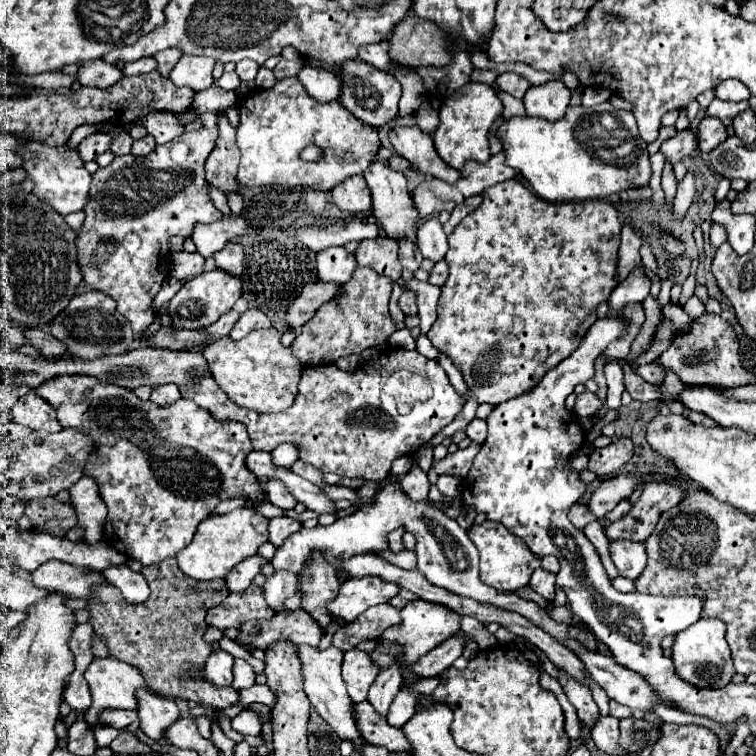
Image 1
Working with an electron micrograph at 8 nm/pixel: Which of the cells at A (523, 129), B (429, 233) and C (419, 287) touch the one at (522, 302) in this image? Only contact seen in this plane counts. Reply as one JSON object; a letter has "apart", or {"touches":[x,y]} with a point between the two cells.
{"A":{"touches":[565,201]},"B":{"touches":[447,247]},"C":{"touches":[436,311]}}

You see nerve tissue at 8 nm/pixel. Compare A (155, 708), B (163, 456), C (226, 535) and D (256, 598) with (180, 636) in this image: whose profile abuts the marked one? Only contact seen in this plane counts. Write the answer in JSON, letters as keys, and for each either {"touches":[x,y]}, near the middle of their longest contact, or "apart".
{"A":{"touches":[159,694]},"B":{"touches":[164,559]},"C":{"touches":[190,576]},"D":{"touches":[214,606]}}

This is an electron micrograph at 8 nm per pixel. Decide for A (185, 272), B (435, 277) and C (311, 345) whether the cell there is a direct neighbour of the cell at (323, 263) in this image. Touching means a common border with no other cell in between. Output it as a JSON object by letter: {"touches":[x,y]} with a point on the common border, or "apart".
{"A":"apart","B":"apart","C":{"touches":[351,275]}}

